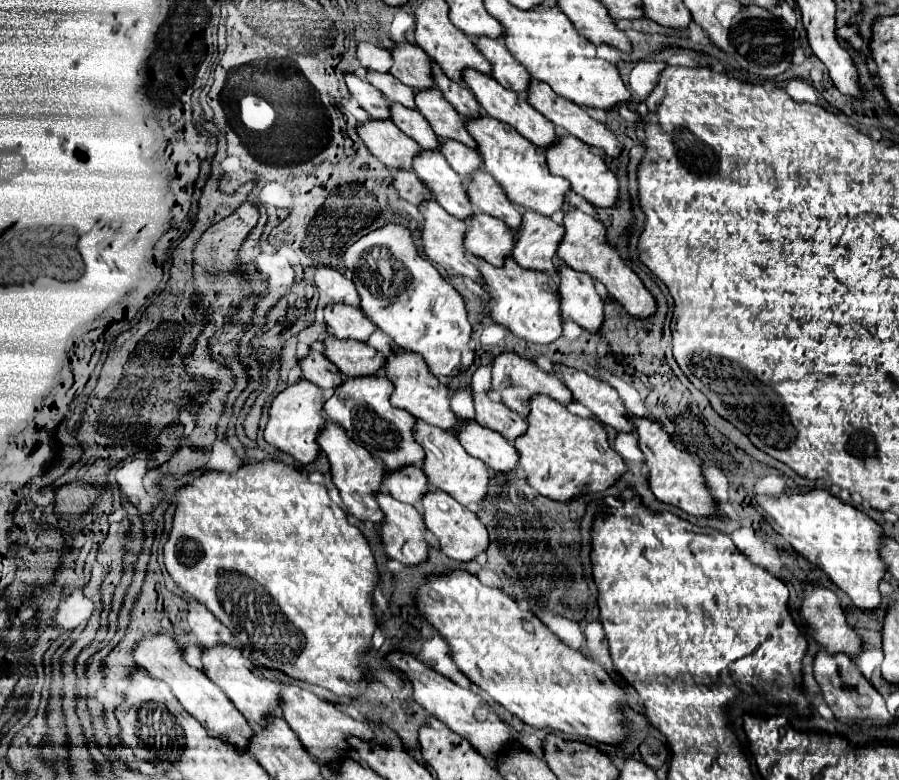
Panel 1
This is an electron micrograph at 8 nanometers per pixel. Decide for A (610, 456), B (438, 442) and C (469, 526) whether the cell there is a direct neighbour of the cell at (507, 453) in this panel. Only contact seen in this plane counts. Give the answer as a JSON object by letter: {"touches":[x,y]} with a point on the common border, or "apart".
{"A":{"touches":[518,452]},"B":{"touches":[473,455]},"C":"apart"}

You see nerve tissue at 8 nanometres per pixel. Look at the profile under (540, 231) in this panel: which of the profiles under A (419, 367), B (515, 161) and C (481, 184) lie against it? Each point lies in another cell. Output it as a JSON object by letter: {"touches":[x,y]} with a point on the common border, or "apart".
{"A":"apart","B":{"touches":[537,212]},"C":{"touches":[521,221]}}

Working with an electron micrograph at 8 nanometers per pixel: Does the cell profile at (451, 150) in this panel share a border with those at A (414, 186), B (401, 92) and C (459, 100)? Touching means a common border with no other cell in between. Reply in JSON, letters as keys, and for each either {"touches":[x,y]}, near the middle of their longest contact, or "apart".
{"A":"apart","B":"apart","C":"apart"}

